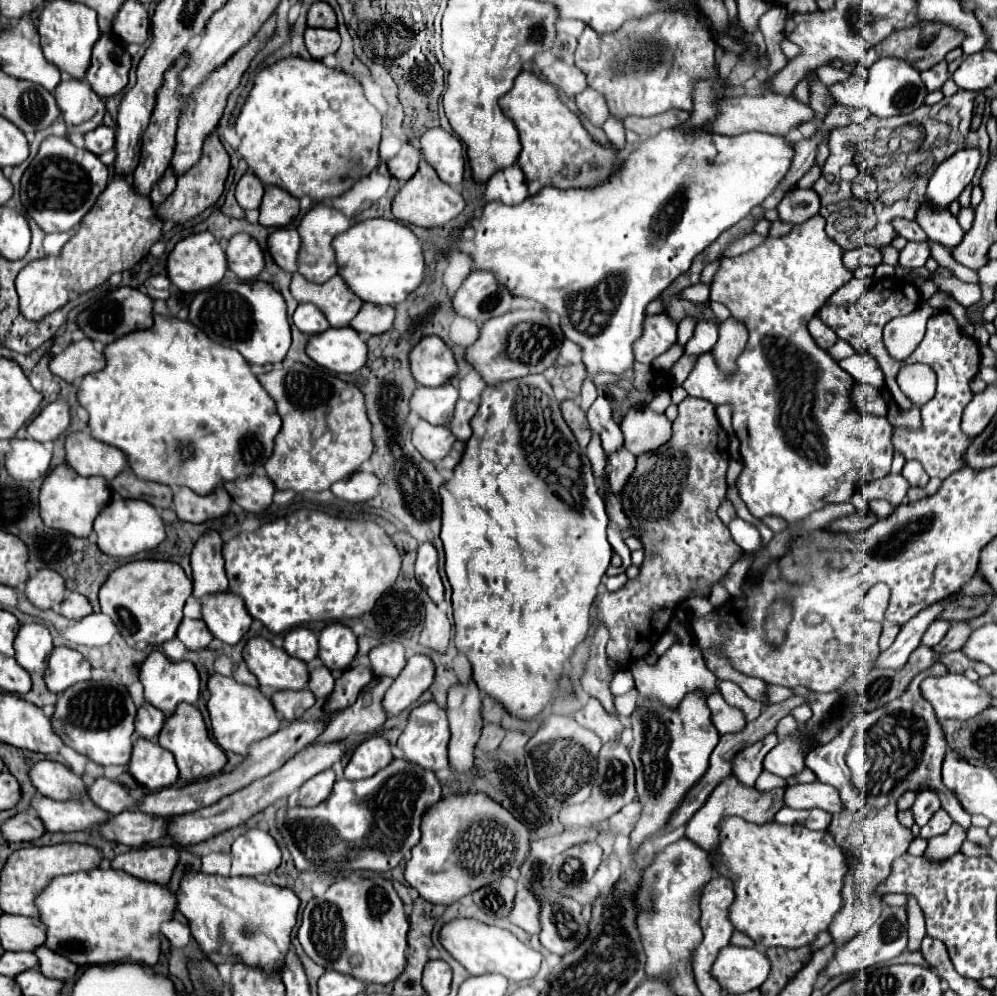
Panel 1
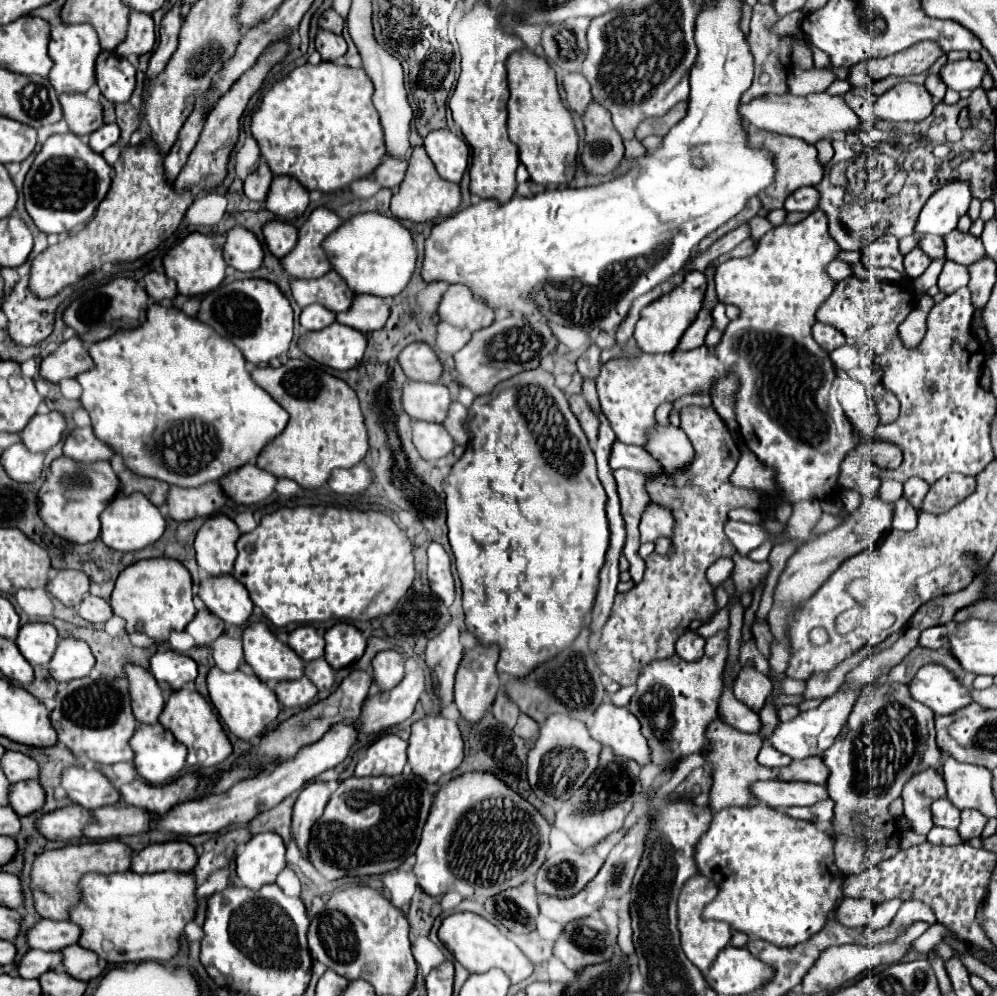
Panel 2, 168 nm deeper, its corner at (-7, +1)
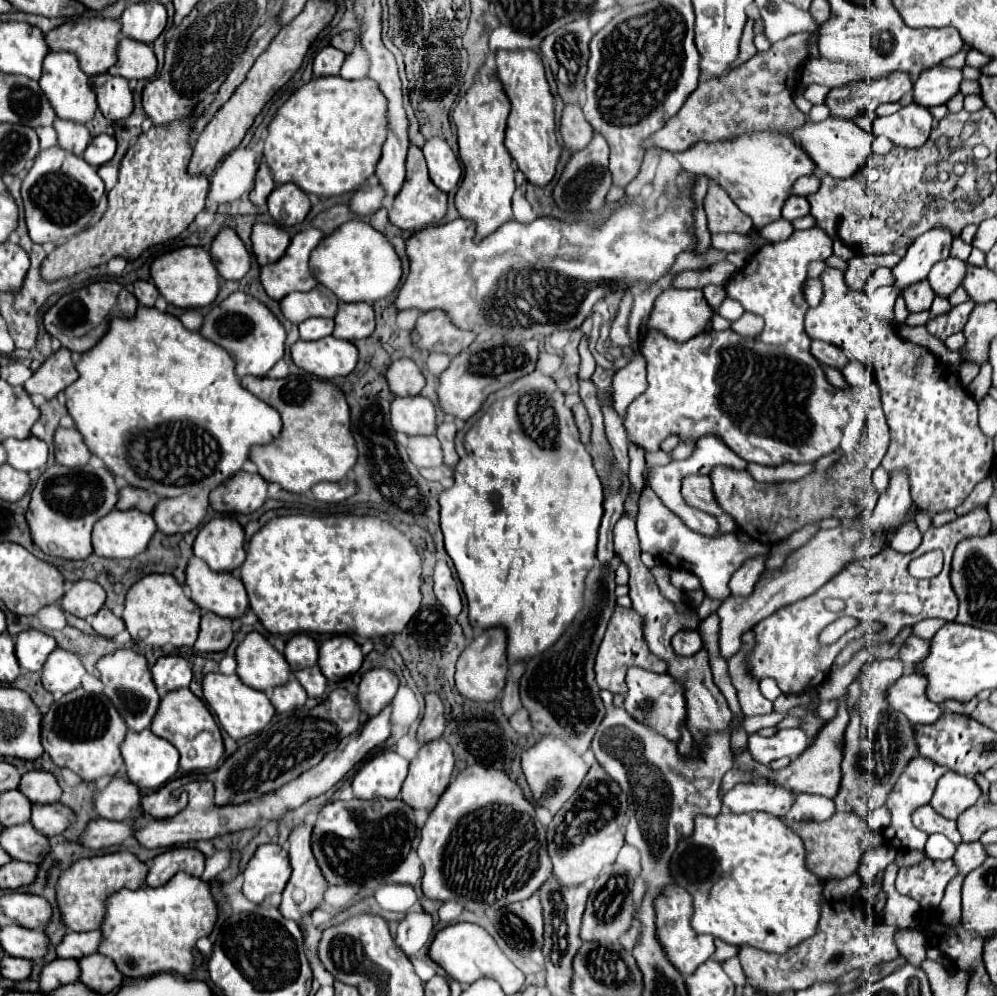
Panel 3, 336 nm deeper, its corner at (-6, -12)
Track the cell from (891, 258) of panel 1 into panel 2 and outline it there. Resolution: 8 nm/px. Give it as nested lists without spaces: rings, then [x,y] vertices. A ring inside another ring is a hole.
[[[880,236],[876,238],[870,246],[866,246],[862,250],[862,262],[866,264],[866,268],[882,268],[882,266],[888,266],[888,268],[894,268],[902,274],[902,280],[908,280],[906,272],[904,272],[904,264],[902,264],[902,254],[900,254],[900,248],[898,248],[898,238],[894,236]]]

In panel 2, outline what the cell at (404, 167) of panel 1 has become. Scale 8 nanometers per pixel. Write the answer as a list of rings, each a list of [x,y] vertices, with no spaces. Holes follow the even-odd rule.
[[[388,156],[376,170],[376,182],[384,188],[398,188],[406,176],[408,160]]]

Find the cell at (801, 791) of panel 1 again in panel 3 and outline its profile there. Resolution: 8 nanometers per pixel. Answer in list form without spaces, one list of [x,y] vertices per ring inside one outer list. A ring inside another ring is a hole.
[[[737,783],[733,789],[723,793],[721,803],[727,805],[733,813],[765,811],[775,817],[783,817],[791,807],[793,793],[773,785],[773,783]]]

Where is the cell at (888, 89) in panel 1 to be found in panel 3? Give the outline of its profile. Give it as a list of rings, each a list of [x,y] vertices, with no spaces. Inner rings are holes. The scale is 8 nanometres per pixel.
[[[907,105],[901,111],[873,121],[873,133],[885,135],[891,143],[901,147],[921,147],[931,133],[933,117],[921,105]]]

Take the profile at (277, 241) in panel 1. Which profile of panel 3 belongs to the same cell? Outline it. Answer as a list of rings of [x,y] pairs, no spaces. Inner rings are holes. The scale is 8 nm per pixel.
[[[255,223],[253,231],[251,231],[251,243],[253,243],[253,253],[257,257],[259,265],[267,265],[277,261],[287,245],[289,245],[289,233],[269,225],[269,223]]]

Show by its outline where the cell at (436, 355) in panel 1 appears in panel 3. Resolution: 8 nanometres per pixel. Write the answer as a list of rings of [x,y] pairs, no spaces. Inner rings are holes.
[[[411,359],[393,361],[385,377],[393,395],[419,395],[425,387],[425,377]]]

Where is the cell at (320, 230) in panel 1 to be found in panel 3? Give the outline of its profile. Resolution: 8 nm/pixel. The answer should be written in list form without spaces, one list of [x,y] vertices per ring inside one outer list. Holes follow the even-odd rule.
[[[313,227],[299,231],[279,261],[259,269],[261,285],[271,299],[281,301],[291,291],[311,291],[317,287],[317,279],[309,271],[309,255],[321,237],[323,233]]]

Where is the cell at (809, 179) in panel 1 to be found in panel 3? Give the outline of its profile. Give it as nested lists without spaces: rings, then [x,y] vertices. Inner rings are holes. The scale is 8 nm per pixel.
[[[751,131],[727,141],[699,141],[683,153],[675,153],[675,159],[689,173],[709,175],[719,183],[733,203],[753,219],[757,231],[781,217],[783,201],[791,195],[791,185],[799,177],[815,175],[811,157],[807,157],[791,137],[779,135],[777,131]]]

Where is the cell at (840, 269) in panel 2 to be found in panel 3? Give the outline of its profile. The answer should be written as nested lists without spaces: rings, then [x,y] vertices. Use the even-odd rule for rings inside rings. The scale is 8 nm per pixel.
[[[809,279],[807,283],[805,283],[805,299],[807,299],[807,303],[809,303],[809,307],[817,307],[819,305],[819,301],[821,301],[821,297],[823,297],[823,291],[821,291],[823,287],[821,287],[821,281],[819,279]]]

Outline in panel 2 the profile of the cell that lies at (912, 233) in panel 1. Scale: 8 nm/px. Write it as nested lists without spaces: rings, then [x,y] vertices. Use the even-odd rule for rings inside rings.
[[[926,234],[920,238],[918,246],[930,256],[930,258],[940,258],[944,256],[944,240],[940,236],[932,236],[932,234]]]

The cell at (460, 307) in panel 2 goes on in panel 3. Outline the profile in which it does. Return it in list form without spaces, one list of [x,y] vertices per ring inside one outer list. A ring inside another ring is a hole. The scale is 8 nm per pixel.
[[[439,309],[423,313],[415,323],[415,331],[419,335],[415,343],[419,351],[437,351],[447,355],[461,353],[475,339],[475,333],[471,331],[455,329],[455,325],[451,325],[447,321],[447,315]]]

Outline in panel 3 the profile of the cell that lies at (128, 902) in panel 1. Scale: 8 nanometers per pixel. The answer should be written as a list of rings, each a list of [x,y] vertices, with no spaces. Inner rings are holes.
[[[177,873],[167,885],[155,887],[155,889],[153,887],[143,887],[143,889],[137,889],[137,891],[121,889],[121,891],[113,893],[111,899],[107,899],[107,913],[105,913],[105,921],[101,925],[101,931],[105,933],[105,939],[99,945],[99,953],[111,957],[115,961],[117,969],[125,973],[125,977],[149,977],[149,975],[155,975],[155,973],[179,973],[179,975],[187,975],[187,973],[193,971],[193,961],[195,961],[191,949],[195,947],[197,939],[201,939],[201,937],[205,937],[205,935],[209,935],[213,931],[213,927],[217,923],[217,915],[219,915],[219,911],[217,911],[217,903],[213,899],[213,893],[211,893],[211,885],[207,881],[203,881],[203,879],[193,877],[193,875],[187,875],[187,873]]]

